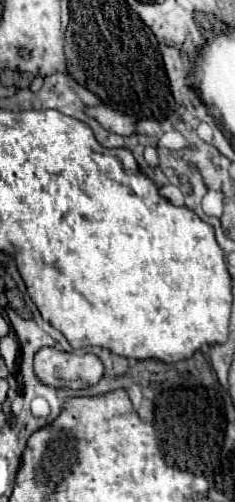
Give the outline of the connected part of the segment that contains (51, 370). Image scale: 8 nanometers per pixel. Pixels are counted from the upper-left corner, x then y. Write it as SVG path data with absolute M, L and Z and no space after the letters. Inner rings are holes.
M43 347L35 355L35 375L41 383L57 389L87 389L99 383L105 367L97 355L73 355L55 347Z

